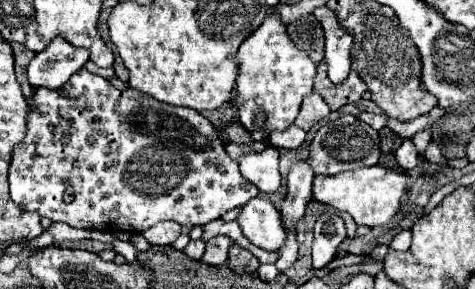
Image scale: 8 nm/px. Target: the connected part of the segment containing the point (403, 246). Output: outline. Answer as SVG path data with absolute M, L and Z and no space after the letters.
M402 230L402 232L392 240L390 248L394 248L394 250L408 250L408 248L410 248L410 242L412 242L410 232L408 232L408 230Z

